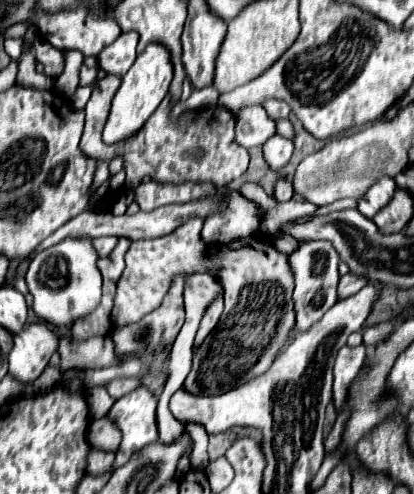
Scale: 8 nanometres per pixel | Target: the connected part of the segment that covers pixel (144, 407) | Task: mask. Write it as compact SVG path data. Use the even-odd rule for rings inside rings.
M140 385L112 405L110 419L118 421L118 427L122 429L122 443L116 453L114 469L124 465L136 451L140 451L140 447L146 447L158 439L158 399L160 397L148 387Z

